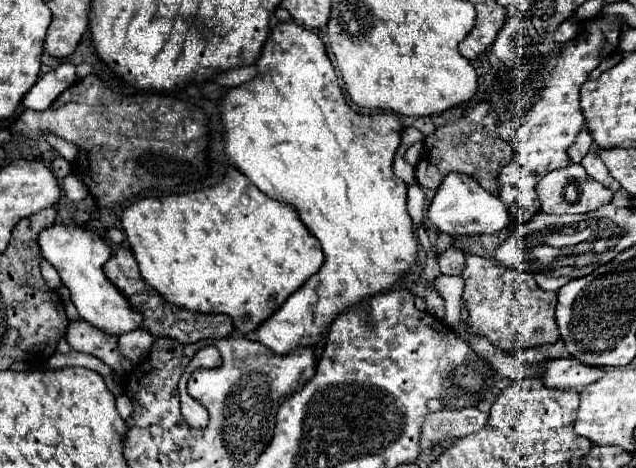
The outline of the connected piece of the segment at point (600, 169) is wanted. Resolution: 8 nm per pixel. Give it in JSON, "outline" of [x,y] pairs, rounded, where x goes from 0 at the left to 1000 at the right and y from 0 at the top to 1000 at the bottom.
{"outline":[[[934,314],[928,318],[928,327],[915,340],[915,357],[921,361],[921,370],[934,382],[934,387],[940,387],[940,391],[947,391],[947,395],[953,395],[959,408],[972,408],[975,404],[975,395],[959,378],[959,370],[956,370],[956,361],[953,361],[953,353],[934,331]]]}

